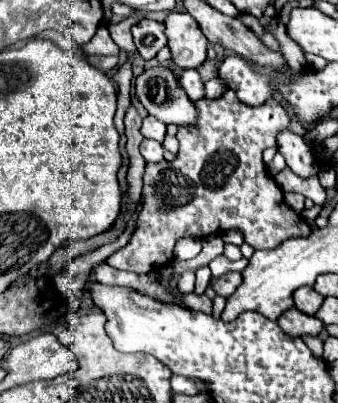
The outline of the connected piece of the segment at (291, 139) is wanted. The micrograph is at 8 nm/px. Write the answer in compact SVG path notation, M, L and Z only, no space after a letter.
M283 131L279 135L277 149L285 155L287 167L299 177L315 177L319 173L319 165L313 157L313 151L305 145L303 137L295 135L293 131Z

